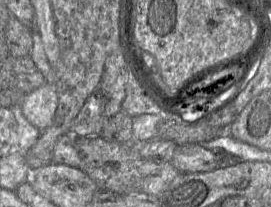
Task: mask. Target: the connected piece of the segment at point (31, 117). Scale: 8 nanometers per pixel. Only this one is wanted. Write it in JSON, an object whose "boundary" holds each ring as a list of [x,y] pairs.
{"boundary":[[[46,82],[25,94],[20,107],[25,119],[39,131],[43,131],[51,125],[57,103],[55,84]]]}

